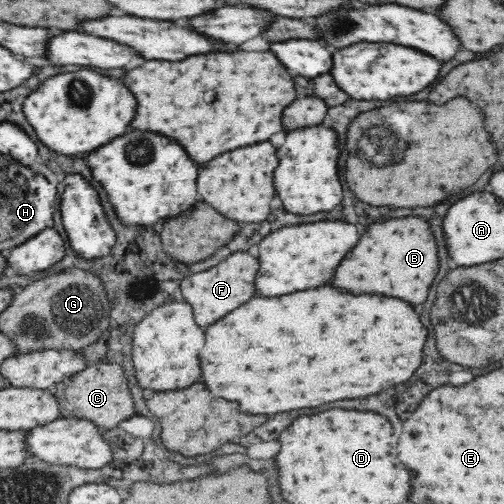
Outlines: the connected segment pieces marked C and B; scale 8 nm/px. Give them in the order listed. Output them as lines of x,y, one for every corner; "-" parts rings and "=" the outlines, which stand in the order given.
88,363
81,371
53,385
52,391
58,400
61,417
84,418
100,431
114,428
120,420
130,418
134,414
134,404
126,388
126,378
116,364
=
398,218
366,226
360,242
344,256
330,286
346,294
380,294
400,298
408,304
422,304
438,272
434,236
420,218

